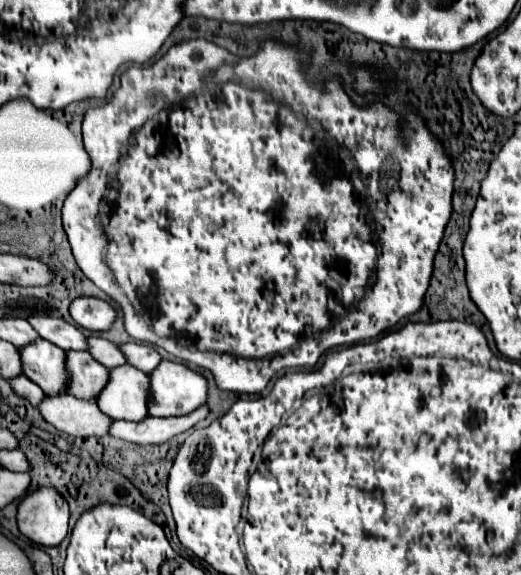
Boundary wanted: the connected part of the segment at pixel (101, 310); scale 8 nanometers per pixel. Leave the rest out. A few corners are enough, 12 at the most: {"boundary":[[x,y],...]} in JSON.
{"boundary":[[76,298],[74,322],[92,332],[108,330],[116,308],[100,298]]}

